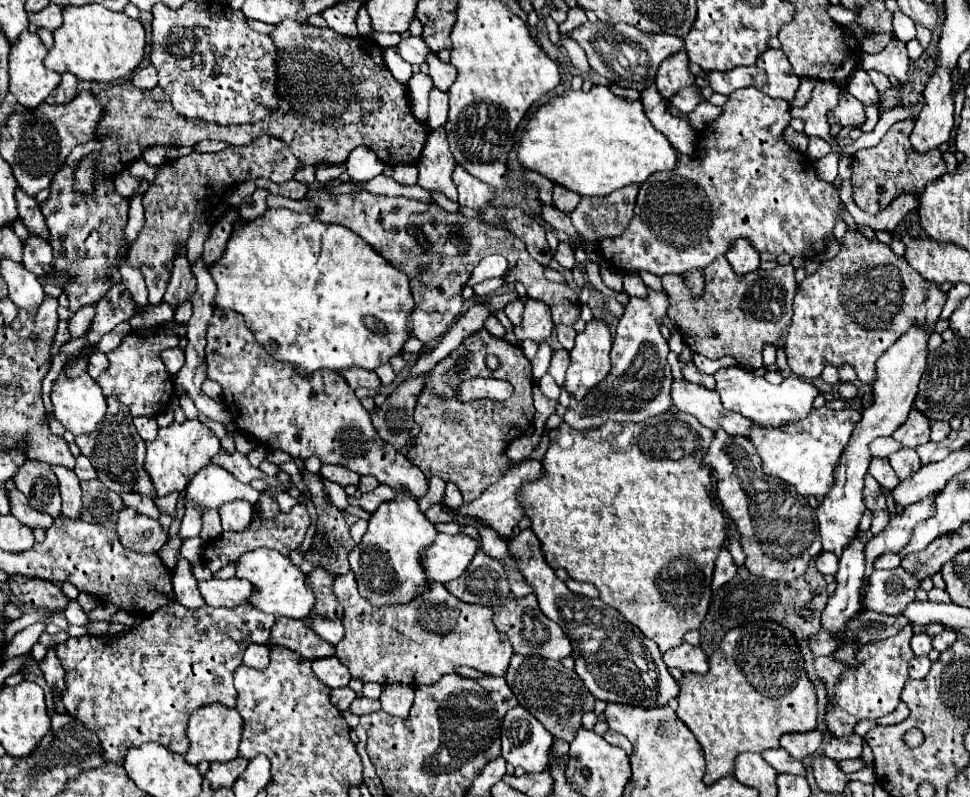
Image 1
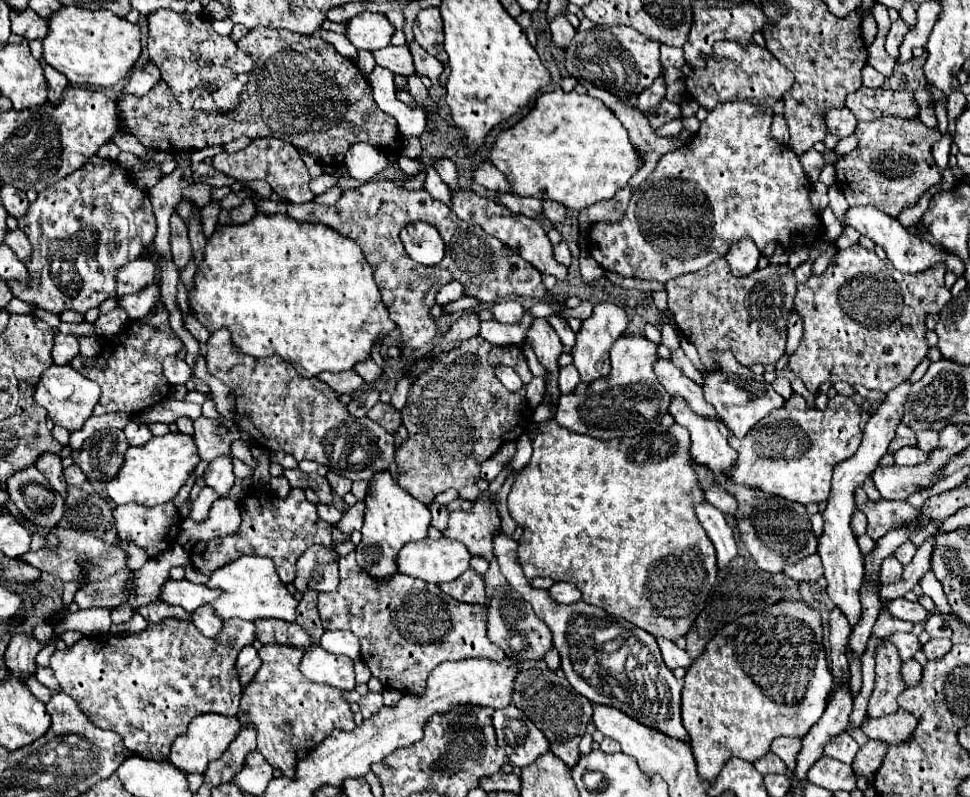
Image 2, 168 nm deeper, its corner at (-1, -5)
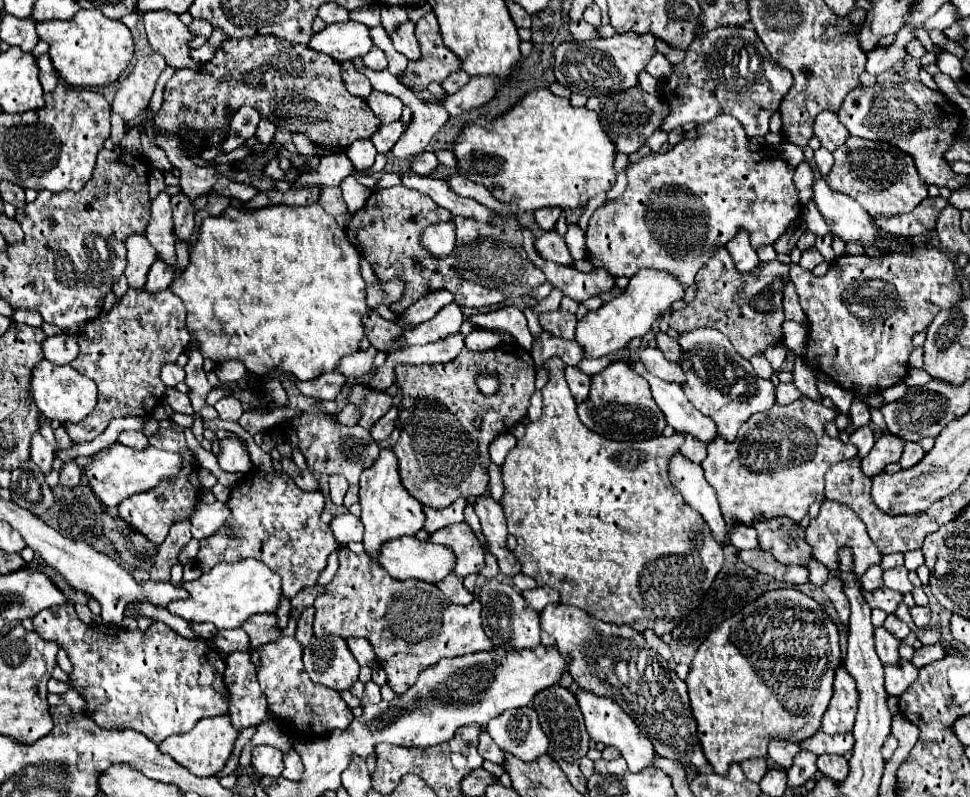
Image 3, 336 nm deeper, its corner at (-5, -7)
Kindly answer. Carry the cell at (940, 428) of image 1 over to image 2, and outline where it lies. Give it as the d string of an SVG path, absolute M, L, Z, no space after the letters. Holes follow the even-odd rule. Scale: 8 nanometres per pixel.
M918 432L916 434L918 440L918 448L924 450L924 454L930 454L936 446L938 446L938 432Z

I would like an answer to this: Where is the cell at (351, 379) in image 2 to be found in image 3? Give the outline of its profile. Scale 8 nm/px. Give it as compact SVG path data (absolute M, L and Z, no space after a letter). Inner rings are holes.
M326 372L314 380L308 380L308 382L296 380L296 386L308 398L334 400L336 394L342 390L344 382L346 382L346 376L342 376L340 372Z

